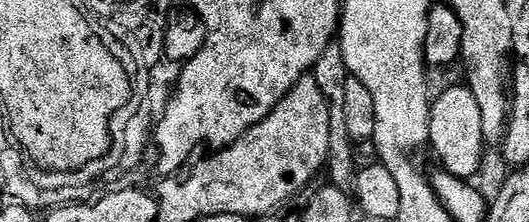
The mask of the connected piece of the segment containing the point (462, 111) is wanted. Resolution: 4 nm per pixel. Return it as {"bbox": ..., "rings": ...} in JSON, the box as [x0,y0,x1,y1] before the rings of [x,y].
{"bbox":[430,85,483,180],"rings":[[[465,85],[451,87],[440,95],[434,96],[431,105],[433,126],[431,129],[430,146],[435,146],[435,155],[440,159],[442,170],[457,176],[458,179],[474,180],[479,166],[483,163],[483,125],[481,123],[481,108],[477,105],[473,93]]]}

